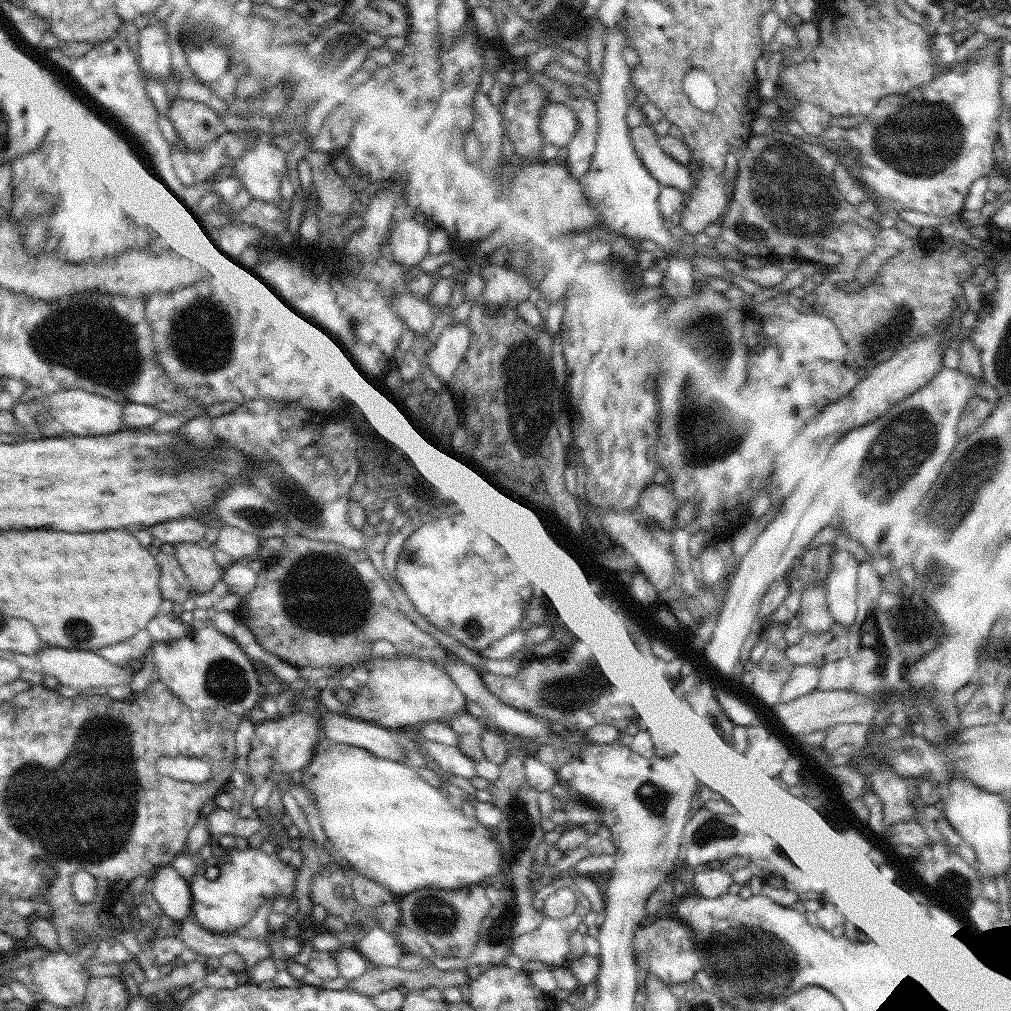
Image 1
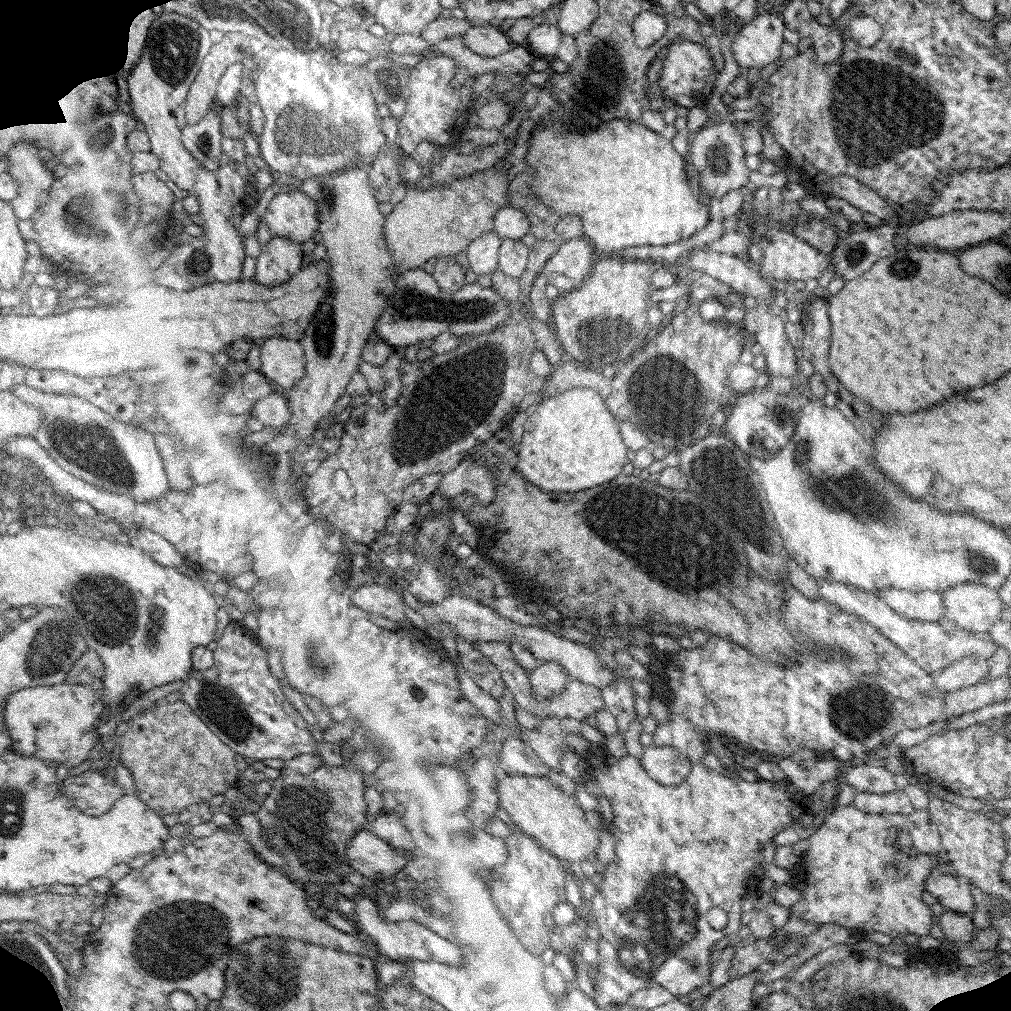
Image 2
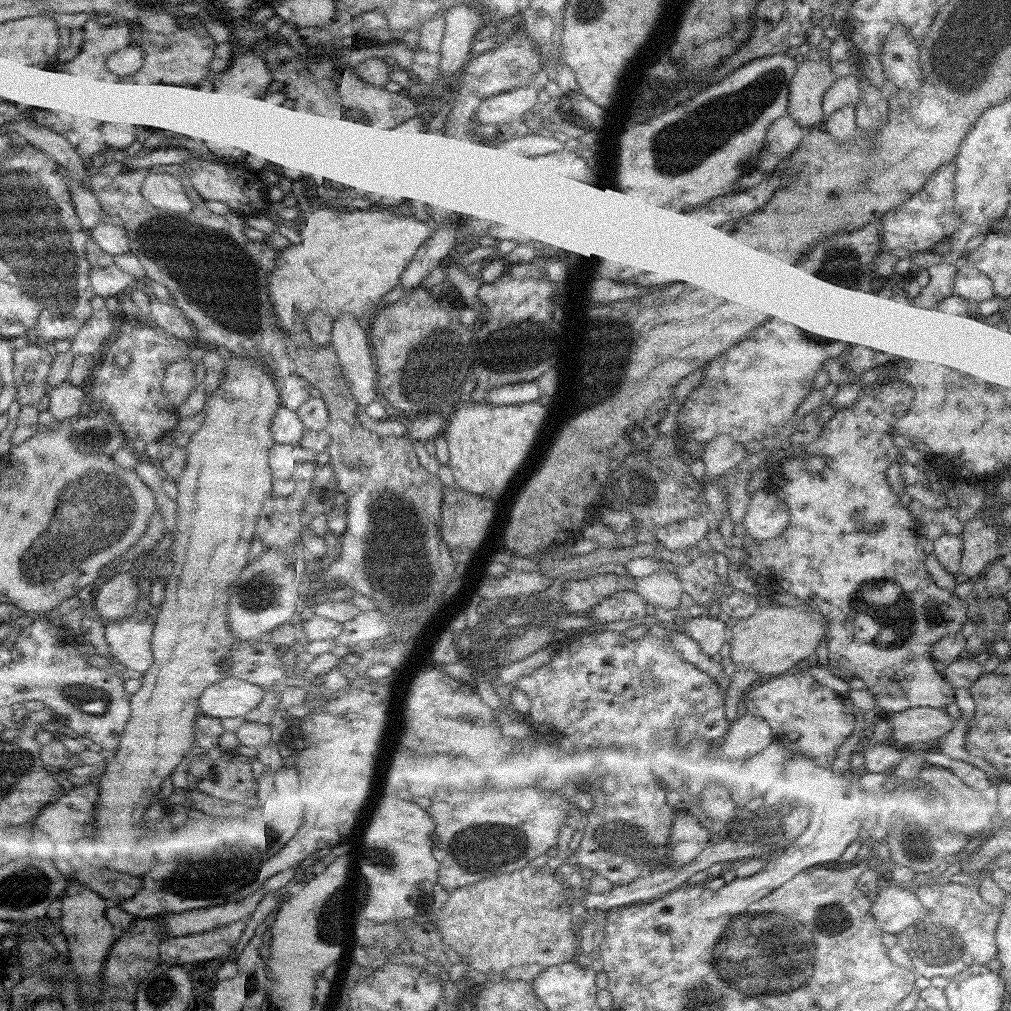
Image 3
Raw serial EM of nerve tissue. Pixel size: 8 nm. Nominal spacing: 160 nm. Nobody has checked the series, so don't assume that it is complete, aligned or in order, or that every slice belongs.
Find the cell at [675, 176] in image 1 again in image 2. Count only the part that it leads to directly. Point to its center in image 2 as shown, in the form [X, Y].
[372, 858]

